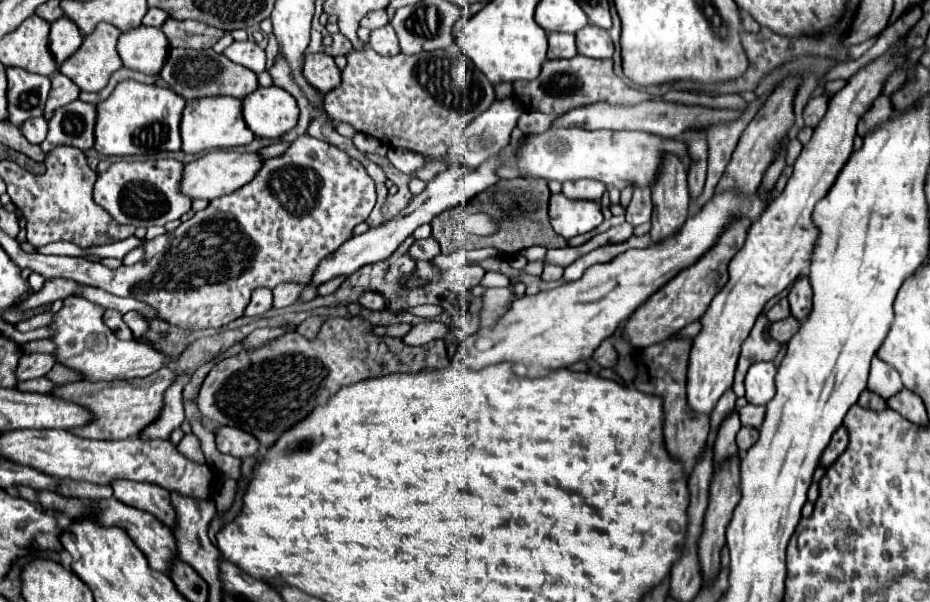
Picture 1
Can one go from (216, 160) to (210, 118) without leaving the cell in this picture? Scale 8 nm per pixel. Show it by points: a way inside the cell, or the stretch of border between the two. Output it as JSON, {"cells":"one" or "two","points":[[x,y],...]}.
{"cells":"two","points":[[200,155],[207,151],[212,151],[215,149],[238,150]]}

